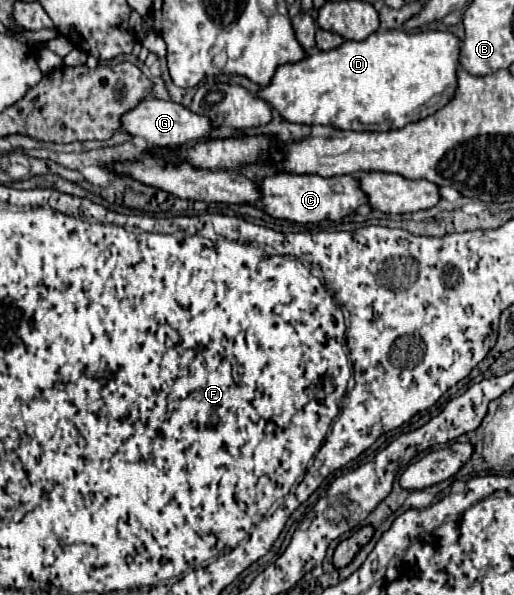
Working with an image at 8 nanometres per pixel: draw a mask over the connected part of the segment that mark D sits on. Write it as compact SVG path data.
M403 30L375 32L369 38L355 42L345 40L333 50L313 50L299 62L283 64L275 70L271 82L257 90L257 98L265 100L275 108L283 120L297 124L323 124L339 130L357 132L381 132L403 128L405 124L417 122L439 108L443 108L455 92L457 70L459 70L459 38L451 32L417 32L409 34Z

